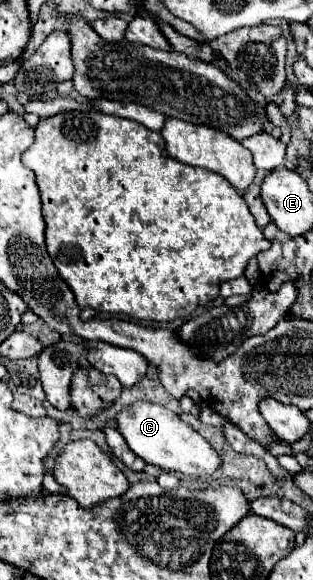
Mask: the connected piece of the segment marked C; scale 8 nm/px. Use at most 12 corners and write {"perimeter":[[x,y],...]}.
{"perimeter":[[137,400],[117,430],[147,464],[211,476],[221,456],[175,412]]}

